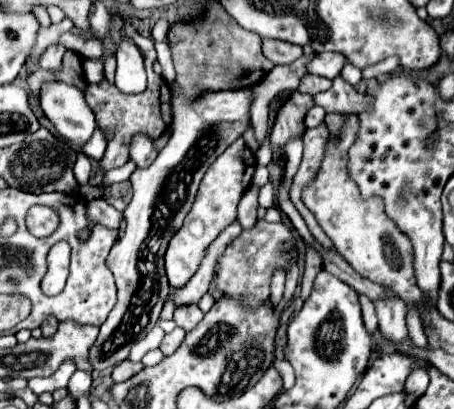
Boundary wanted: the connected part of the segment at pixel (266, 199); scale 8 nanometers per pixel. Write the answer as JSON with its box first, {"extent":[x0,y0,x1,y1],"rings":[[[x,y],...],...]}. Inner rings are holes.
{"extent":[259,183,275,207],"rings":[[[267,183],[261,191],[259,191],[259,205],[261,207],[271,207],[275,203],[275,189],[273,189],[273,185],[271,183]]]}

